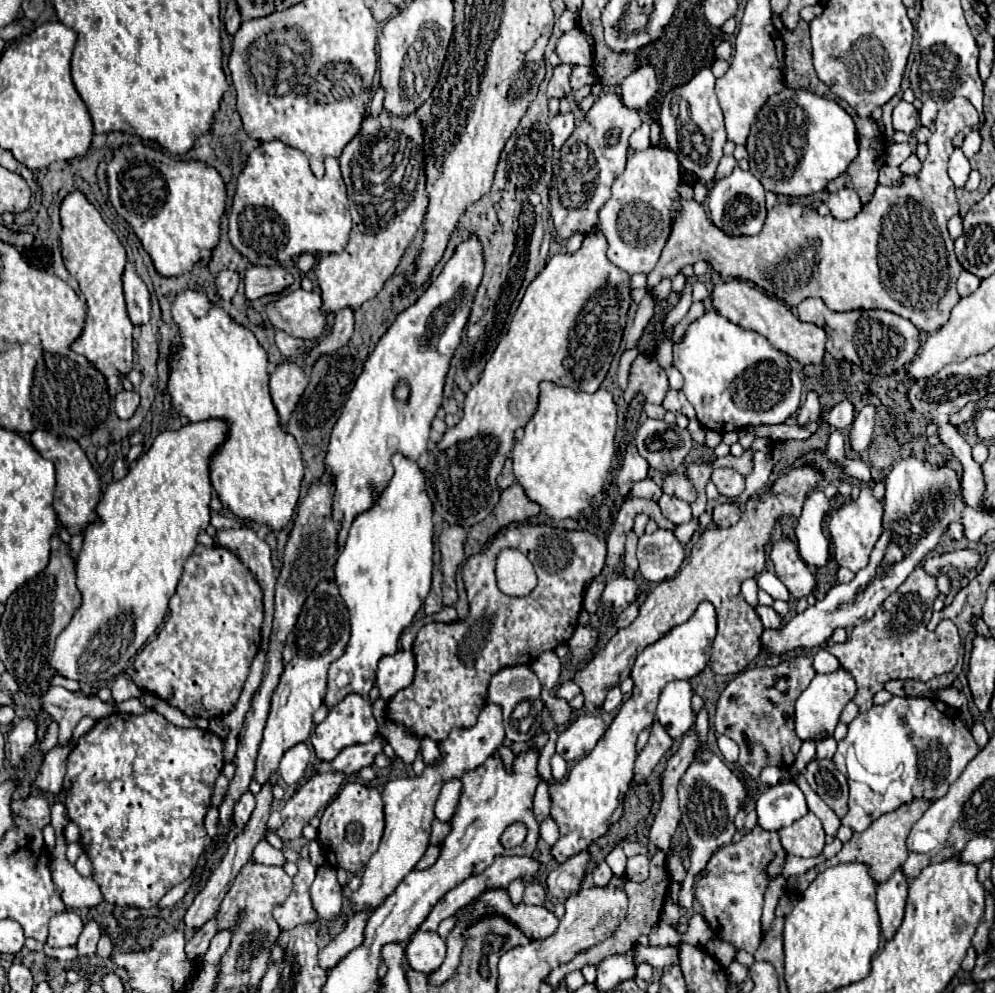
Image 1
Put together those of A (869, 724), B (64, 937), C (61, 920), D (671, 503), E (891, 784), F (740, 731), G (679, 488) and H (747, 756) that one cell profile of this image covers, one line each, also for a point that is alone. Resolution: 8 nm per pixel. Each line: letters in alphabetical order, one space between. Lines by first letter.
A E
B C
D
F H
G

